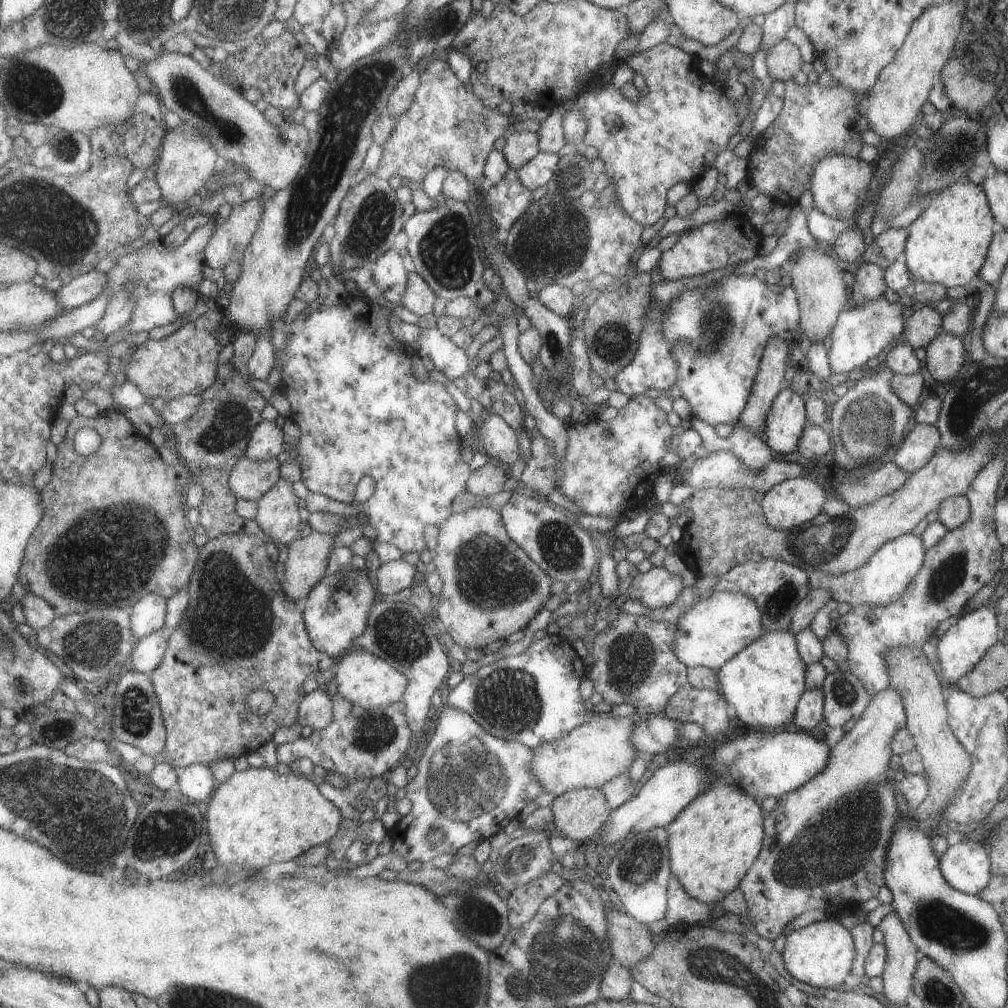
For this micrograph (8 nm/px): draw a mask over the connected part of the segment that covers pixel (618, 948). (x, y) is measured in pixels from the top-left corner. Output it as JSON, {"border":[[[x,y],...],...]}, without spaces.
{"border":[[[613,906],[609,910],[609,940],[615,954],[615,964],[621,964],[633,970],[637,964],[645,962],[657,948],[653,942],[653,930],[647,924],[639,922],[625,910],[619,912]]]}

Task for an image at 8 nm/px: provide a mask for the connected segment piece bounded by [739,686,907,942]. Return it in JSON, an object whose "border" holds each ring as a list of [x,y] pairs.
{"border":[[[887,686],[875,692],[861,718],[831,748],[825,770],[791,794],[779,796],[775,806],[765,814],[765,850],[761,850],[757,866],[745,874],[745,882],[739,886],[757,938],[769,938],[773,942],[793,918],[819,908],[819,900],[825,900],[825,896],[849,896],[849,900],[863,902],[875,898],[879,888],[885,886],[885,850],[897,814],[893,792],[887,784],[887,778],[895,776],[889,770],[891,756],[887,742],[897,730],[905,728],[905,722],[905,706],[899,690]]]}

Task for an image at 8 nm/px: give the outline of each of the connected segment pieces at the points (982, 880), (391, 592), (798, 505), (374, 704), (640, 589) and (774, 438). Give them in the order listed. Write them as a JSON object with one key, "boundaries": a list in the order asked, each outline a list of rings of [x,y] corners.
{"boundaries":[[[[963,838],[939,856],[939,870],[951,888],[967,896],[977,896],[991,878],[991,862],[985,844]]],[[[397,560],[381,566],[379,574],[373,578],[375,592],[379,594],[379,598],[391,598],[403,590],[409,590],[415,578],[415,568],[417,566],[411,566],[405,560]]],[[[799,476],[791,480],[783,480],[777,486],[765,492],[765,500],[761,502],[761,514],[765,516],[765,524],[773,532],[793,532],[799,526],[809,524],[817,514],[821,514],[823,504],[829,500],[829,494],[823,488],[823,482],[811,480],[809,476]]],[[[349,648],[339,660],[337,660],[337,672],[335,672],[335,682],[339,686],[339,694],[357,704],[363,706],[367,710],[375,710],[375,708],[383,708],[395,702],[403,702],[403,694],[407,690],[407,678],[395,670],[389,662],[385,662],[383,658],[375,656],[369,650],[361,650],[355,652],[353,648]]],[[[653,568],[647,574],[639,574],[629,590],[631,600],[639,600],[651,610],[669,608],[685,590],[685,576],[673,574],[667,568]]],[[[781,388],[765,414],[761,430],[765,446],[779,456],[797,450],[797,440],[805,424],[803,396],[797,396],[789,388]]]]}

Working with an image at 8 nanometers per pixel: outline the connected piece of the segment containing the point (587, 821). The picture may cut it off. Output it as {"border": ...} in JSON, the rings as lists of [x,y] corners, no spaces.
{"border":[[[571,790],[553,802],[551,832],[583,844],[609,824],[609,802],[603,790]]]}

